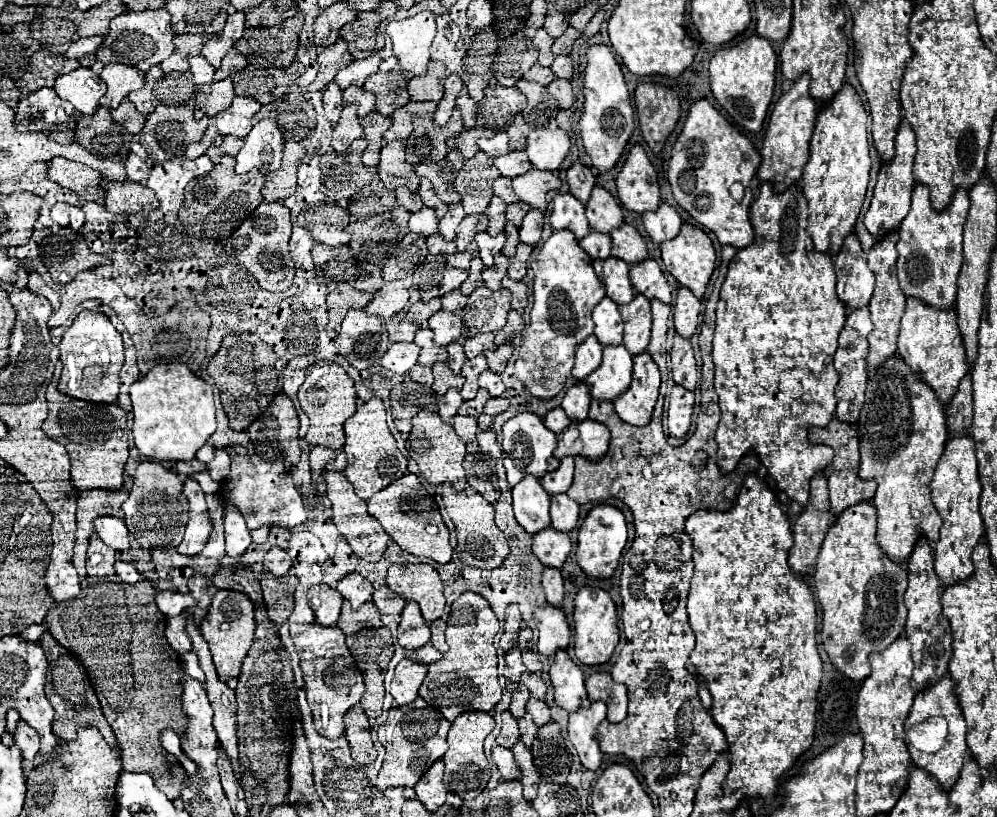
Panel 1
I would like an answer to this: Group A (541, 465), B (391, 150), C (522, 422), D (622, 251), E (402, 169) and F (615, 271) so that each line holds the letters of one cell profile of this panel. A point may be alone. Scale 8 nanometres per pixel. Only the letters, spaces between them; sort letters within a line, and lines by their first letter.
A C
B E
D
F

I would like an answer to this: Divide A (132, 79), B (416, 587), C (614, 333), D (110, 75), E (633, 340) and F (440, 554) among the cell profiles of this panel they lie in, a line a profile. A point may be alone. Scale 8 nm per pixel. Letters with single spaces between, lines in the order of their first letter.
A D
B
C
E
F

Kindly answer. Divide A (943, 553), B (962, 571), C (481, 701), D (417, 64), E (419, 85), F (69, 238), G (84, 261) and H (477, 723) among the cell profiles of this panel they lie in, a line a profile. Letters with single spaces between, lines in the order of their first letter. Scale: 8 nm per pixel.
A B
C
D
E
F G
H

